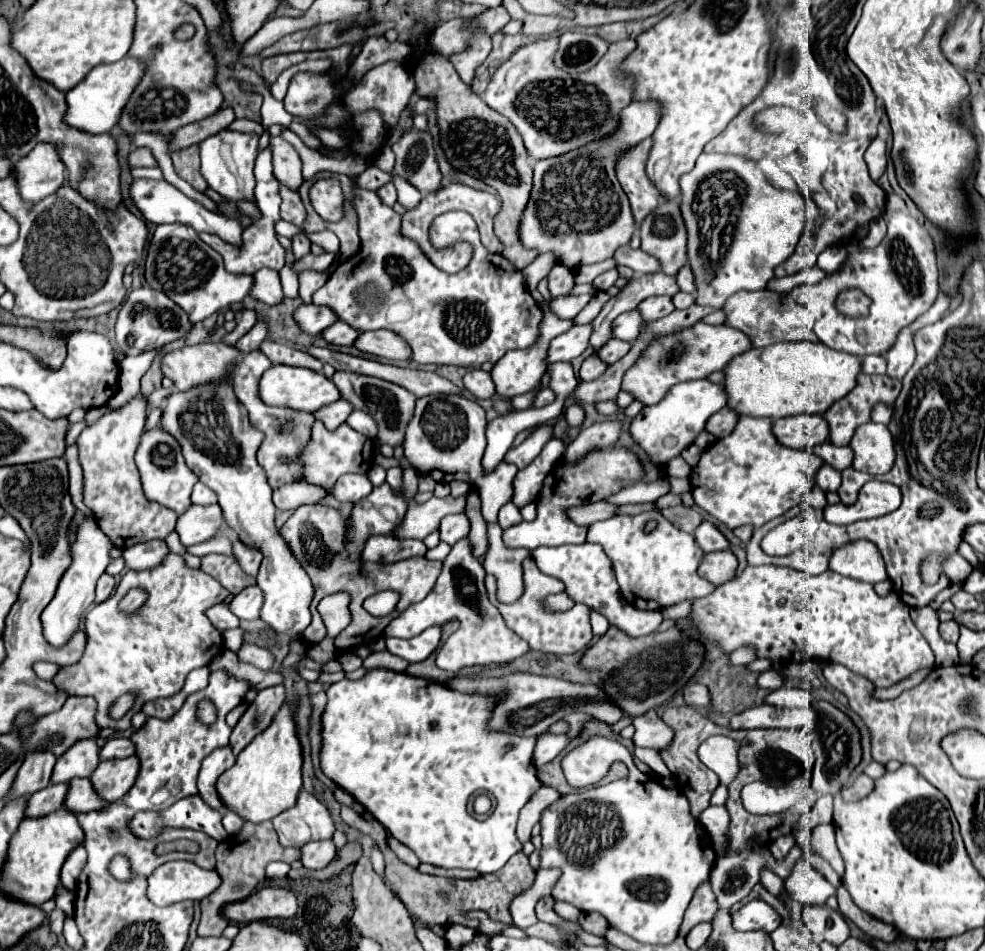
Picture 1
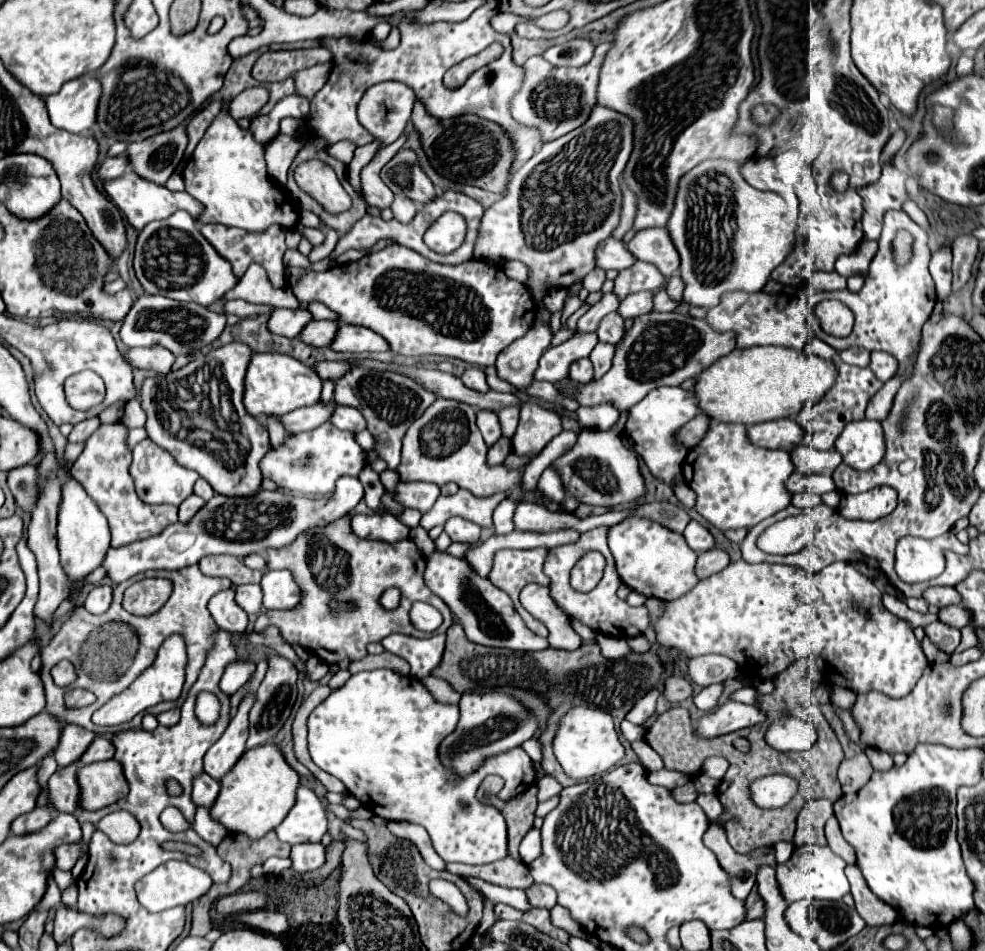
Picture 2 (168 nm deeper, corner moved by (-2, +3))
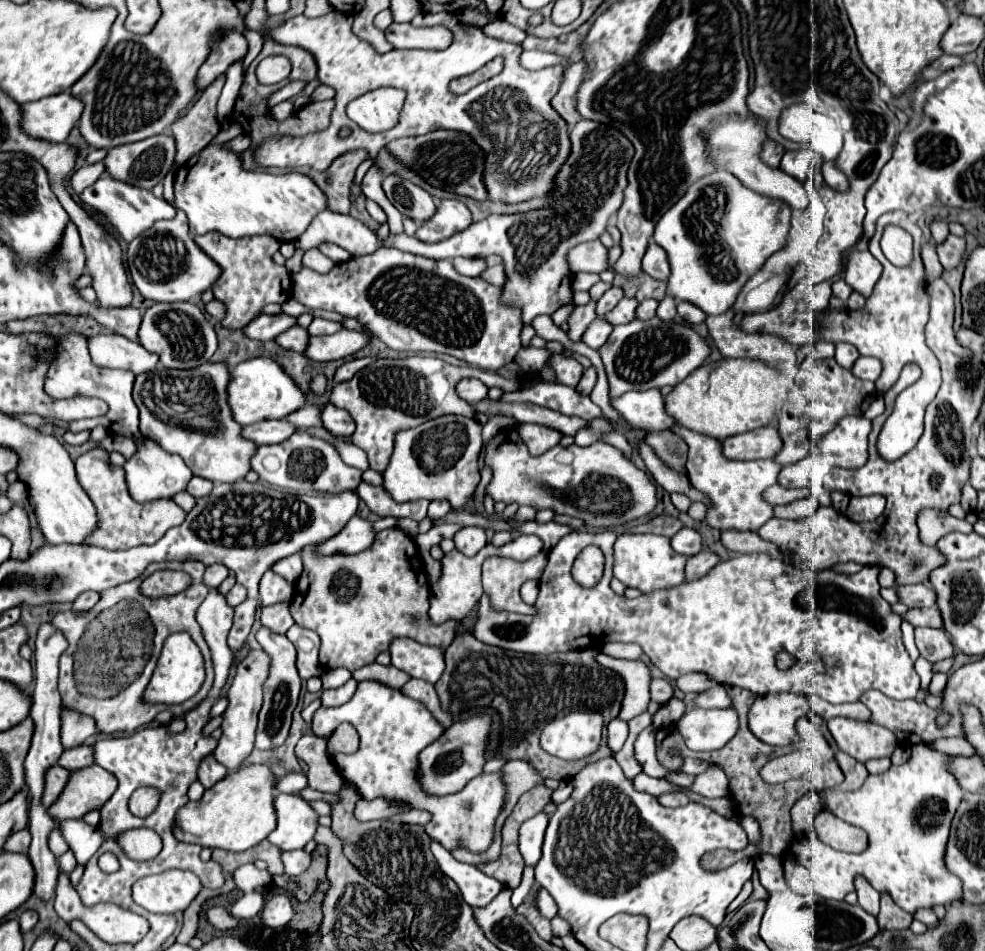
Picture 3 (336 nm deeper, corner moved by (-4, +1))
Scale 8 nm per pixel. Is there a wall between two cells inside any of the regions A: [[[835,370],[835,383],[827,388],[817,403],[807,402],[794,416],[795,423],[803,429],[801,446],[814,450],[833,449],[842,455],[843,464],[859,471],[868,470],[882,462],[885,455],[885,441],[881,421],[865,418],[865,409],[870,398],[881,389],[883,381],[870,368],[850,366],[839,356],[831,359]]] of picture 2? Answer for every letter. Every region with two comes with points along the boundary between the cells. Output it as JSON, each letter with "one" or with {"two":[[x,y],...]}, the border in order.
{"A":{"two":[[864,418],[850,420],[836,436],[832,445],[833,448]]}}

